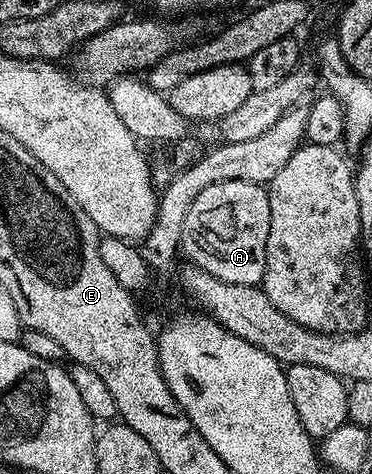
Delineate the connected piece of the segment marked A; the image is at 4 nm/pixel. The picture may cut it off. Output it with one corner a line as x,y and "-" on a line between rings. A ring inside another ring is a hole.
233,180
216,182
200,194
196,202
188,206
188,214
182,223
184,256
195,268
208,270
225,284
261,285
266,265
266,243
270,225
270,194
263,185

